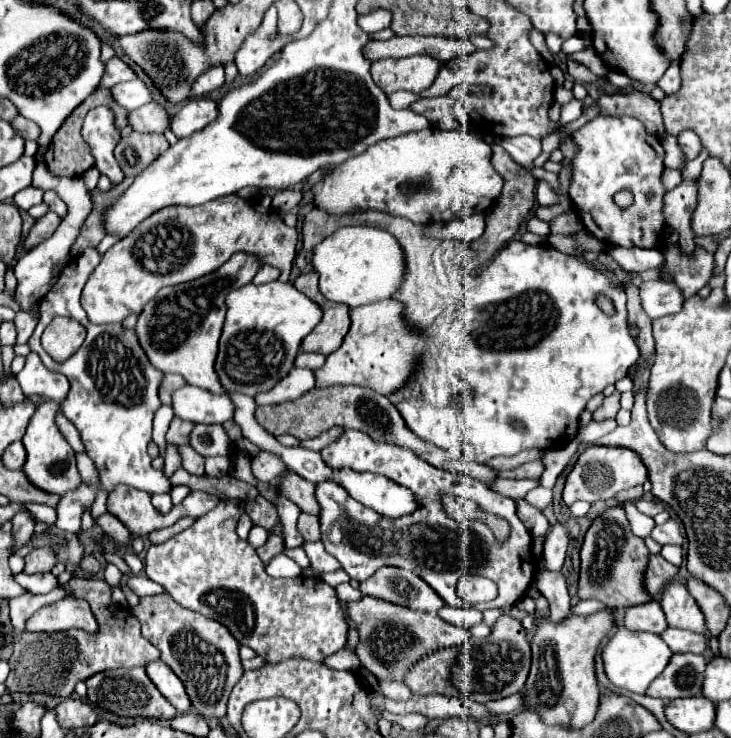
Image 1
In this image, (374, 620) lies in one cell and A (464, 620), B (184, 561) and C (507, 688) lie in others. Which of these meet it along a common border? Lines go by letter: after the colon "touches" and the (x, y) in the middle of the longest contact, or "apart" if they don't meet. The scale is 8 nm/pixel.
A: touches (462, 627)
B: touches (346, 616)
C: touches (433, 652)

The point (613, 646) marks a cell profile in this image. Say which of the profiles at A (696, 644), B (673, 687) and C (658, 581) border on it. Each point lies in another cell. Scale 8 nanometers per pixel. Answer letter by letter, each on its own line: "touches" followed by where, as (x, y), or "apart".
A: touches (666, 643)
B: touches (659, 674)
C: apart

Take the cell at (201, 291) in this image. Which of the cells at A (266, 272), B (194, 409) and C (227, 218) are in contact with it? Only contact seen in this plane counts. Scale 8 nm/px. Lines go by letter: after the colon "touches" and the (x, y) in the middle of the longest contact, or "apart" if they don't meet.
A: touches (256, 273)
B: touches (206, 389)
C: touches (203, 275)

